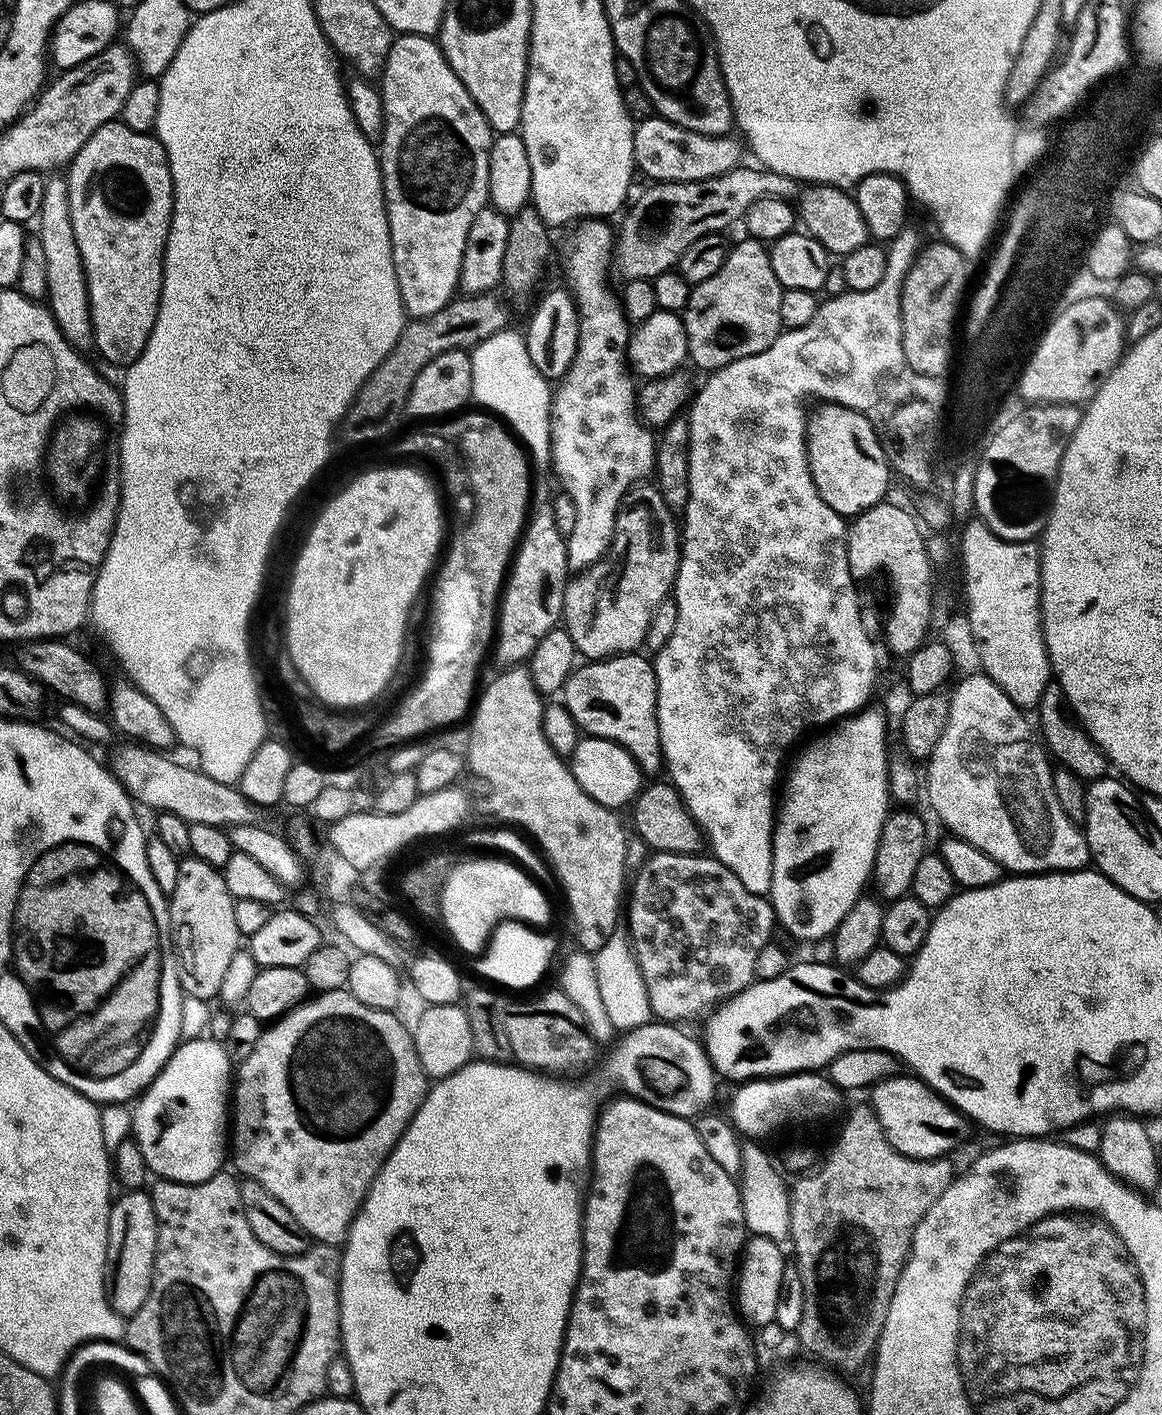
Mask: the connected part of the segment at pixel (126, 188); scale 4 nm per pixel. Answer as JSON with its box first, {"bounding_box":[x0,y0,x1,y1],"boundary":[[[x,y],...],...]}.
{"bounding_box":[67,122,172,366],"boundary":[[[122,122],[103,124],[95,134],[78,150],[72,163],[67,165],[68,201],[70,202],[70,218],[74,226],[74,238],[77,239],[78,250],[82,254],[84,273],[88,279],[88,297],[90,298],[90,314],[92,315],[92,334],[95,351],[100,351],[112,364],[127,366],[133,364],[146,350],[146,342],[152,333],[156,315],[160,309],[160,291],[164,285],[164,247],[168,241],[168,231],[172,225],[172,172],[168,169],[168,155],[155,135],[147,132],[130,130]]]}

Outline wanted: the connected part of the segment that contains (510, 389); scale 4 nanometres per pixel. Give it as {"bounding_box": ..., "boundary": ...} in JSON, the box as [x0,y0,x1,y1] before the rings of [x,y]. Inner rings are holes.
{"bounding_box":[472,331,554,473],"boundary":[[[512,331],[499,332],[476,345],[472,362],[472,395],[475,403],[485,404],[480,406],[510,425],[511,431],[519,437],[527,455],[534,461],[535,471],[537,468],[538,471],[547,473],[552,458],[554,392],[550,381],[538,374],[538,370],[534,370],[527,339],[521,333],[519,336]]]}

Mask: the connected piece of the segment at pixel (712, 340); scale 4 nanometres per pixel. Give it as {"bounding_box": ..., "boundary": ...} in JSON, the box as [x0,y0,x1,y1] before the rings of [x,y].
{"bounding_box":[684,238,784,370],"boundary":[[[744,238],[741,244],[733,243],[726,262],[722,262],[706,282],[692,288],[684,307],[687,359],[700,368],[715,370],[769,348],[782,331],[780,315],[784,290],[778,278],[774,278],[768,248],[761,241]]]}

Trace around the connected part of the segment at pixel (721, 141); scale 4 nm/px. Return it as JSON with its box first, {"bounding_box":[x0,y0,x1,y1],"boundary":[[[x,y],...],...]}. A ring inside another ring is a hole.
{"bounding_box":[632,114,741,182],"boundary":[[[656,114],[649,120],[639,121],[635,125],[632,137],[636,167],[641,173],[644,171],[652,182],[694,182],[702,178],[714,178],[741,163],[740,144],[732,140],[731,135],[698,134]]]}

